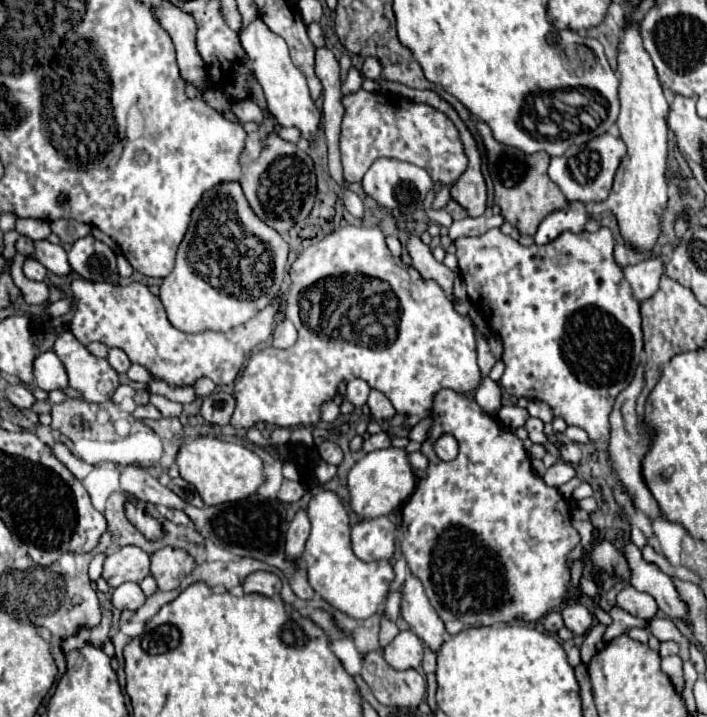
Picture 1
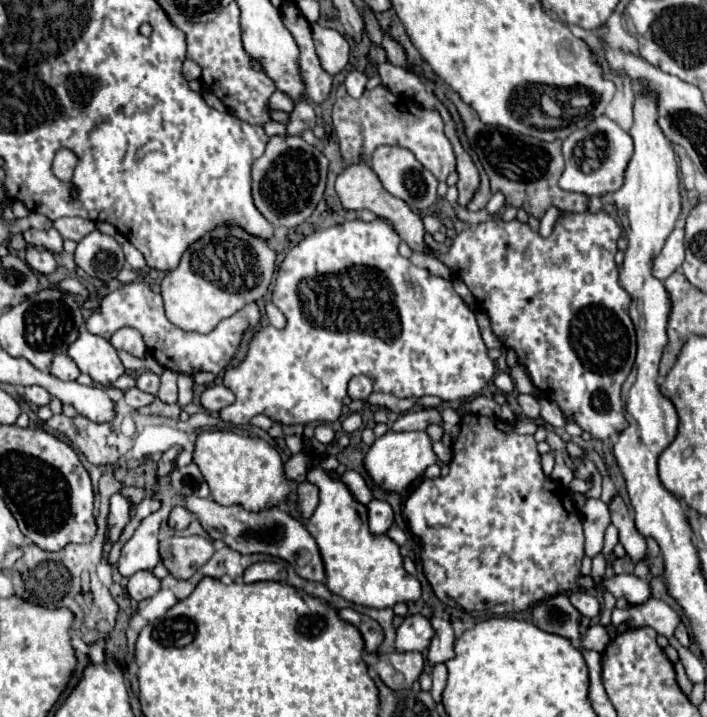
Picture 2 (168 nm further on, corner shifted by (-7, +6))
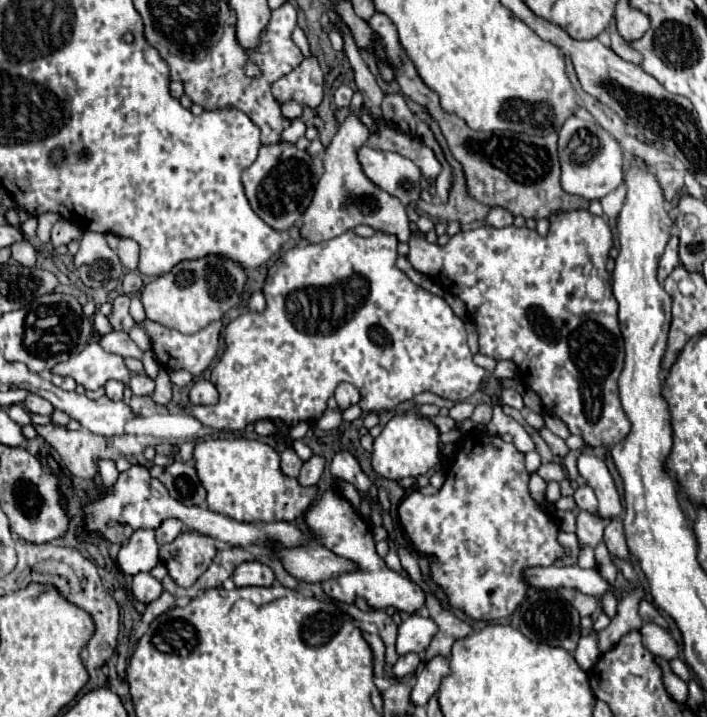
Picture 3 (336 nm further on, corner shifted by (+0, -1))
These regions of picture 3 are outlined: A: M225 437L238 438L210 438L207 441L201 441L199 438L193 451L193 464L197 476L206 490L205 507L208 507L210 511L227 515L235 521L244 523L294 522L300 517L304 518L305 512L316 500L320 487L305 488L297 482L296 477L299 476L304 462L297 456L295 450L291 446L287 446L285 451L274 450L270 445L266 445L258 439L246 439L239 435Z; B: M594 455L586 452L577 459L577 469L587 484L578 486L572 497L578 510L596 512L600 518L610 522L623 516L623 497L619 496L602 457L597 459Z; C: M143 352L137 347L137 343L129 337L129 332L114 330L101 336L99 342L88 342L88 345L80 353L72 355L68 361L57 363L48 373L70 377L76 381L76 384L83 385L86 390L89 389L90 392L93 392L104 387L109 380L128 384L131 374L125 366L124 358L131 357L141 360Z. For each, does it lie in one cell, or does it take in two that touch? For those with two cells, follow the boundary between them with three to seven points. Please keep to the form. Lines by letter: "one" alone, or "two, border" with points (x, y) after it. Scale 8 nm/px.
A: two, border (279, 451), (280, 469), (285, 474), (295, 478)
B: two, border (587, 484), (592, 488), (596, 497), (597, 512)
C: two, border (98, 342), (108, 352), (113, 352), (123, 358)

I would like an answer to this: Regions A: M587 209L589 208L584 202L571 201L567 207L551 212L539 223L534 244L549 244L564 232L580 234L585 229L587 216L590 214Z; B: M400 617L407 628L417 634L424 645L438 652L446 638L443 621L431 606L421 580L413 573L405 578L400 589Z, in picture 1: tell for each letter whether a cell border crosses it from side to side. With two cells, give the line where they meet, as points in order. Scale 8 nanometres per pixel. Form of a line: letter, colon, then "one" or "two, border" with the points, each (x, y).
A: one
B: one

